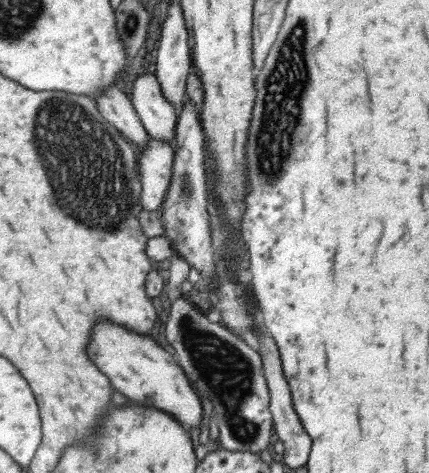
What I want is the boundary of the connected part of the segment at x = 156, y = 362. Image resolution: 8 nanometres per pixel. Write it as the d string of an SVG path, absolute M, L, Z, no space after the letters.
M101 322L93 330L93 340L85 348L85 353L93 360L93 364L107 374L107 379L135 404L149 406L161 412L171 414L183 428L199 432L203 408L199 396L191 388L190 382L176 364L171 354L167 353L159 344L153 342L153 335L143 336L131 332L119 324Z

